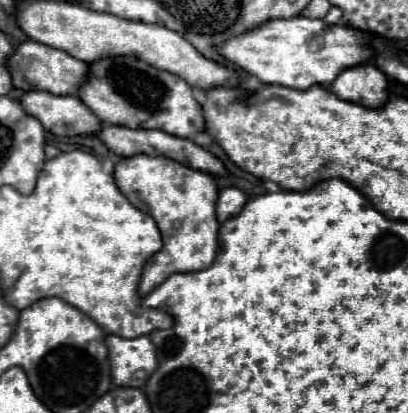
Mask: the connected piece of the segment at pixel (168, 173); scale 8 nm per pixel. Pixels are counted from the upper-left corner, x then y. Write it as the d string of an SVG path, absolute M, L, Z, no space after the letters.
M134 155L122 159L116 165L114 179L118 181L118 189L122 189L122 193L134 201L134 205L154 217L164 241L164 247L144 265L138 289L142 297L146 297L154 287L158 287L174 273L200 271L212 265L218 249L220 223L214 209L218 199L218 185L210 173L186 167L168 157Z

